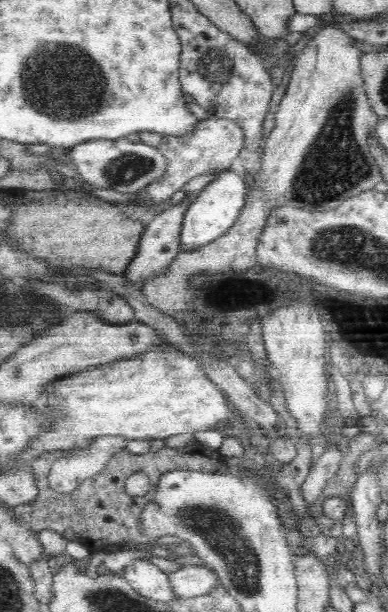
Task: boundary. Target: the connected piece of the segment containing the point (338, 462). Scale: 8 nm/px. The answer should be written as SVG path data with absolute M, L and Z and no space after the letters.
M337 443L325 448L325 452L314 463L302 485L302 495L306 503L311 502L320 493L325 481L340 469L344 458L344 447Z

